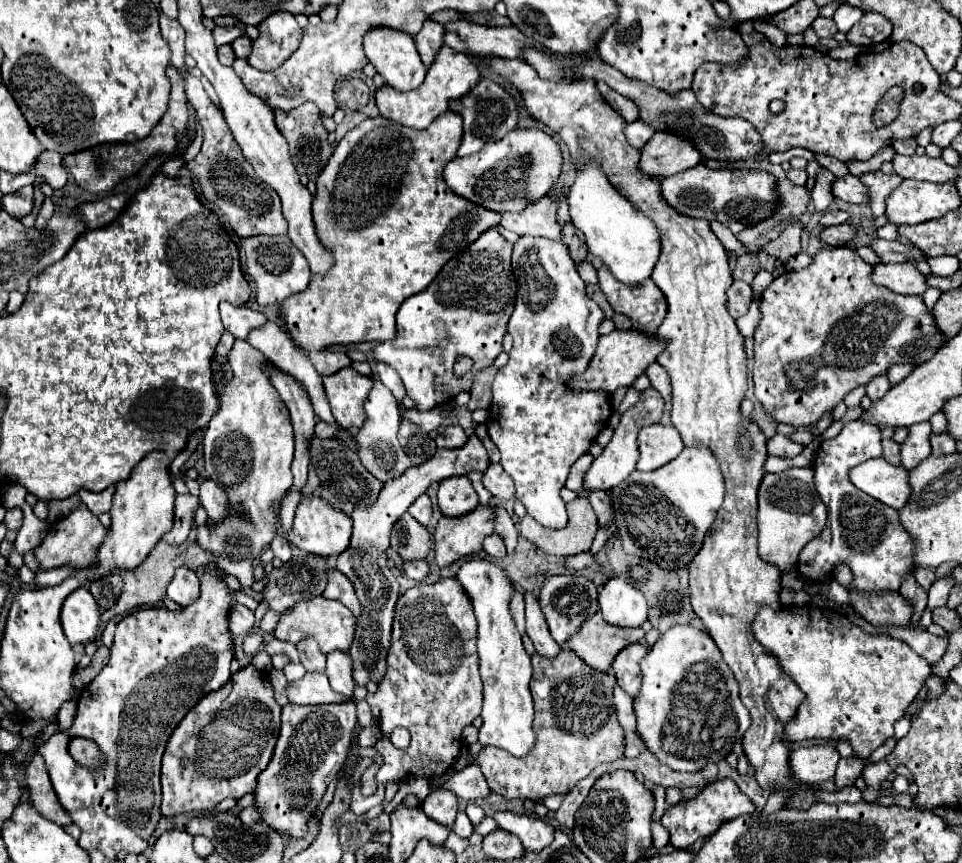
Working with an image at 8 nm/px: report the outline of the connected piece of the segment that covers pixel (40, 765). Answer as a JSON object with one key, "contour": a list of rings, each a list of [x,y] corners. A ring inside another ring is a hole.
{"contour":[[[38,753],[28,763],[24,775],[26,775],[24,789],[28,791],[28,797],[30,797],[32,805],[36,807],[36,811],[42,817],[46,817],[48,821],[54,821],[56,825],[64,827],[64,825],[72,823],[72,819],[68,817],[68,813],[58,803],[58,797],[56,797],[56,793],[52,789],[52,783],[50,783],[44,759]]]}

